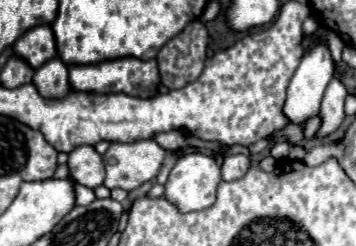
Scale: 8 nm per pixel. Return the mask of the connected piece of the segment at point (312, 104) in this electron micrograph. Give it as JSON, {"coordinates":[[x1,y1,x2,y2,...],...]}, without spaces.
{"coordinates":[[312,37,312,47,302,57,288,85,284,115,290,119,290,123,302,123,318,115,320,99,332,75,334,61,328,47,318,37]]}

